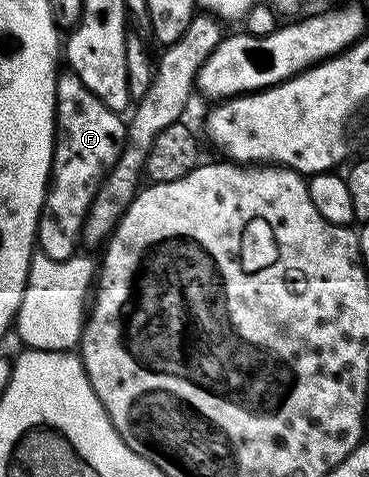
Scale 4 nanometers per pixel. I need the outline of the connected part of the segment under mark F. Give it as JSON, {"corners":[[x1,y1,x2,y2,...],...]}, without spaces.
{"corners":[[61,73,56,79,56,143,52,149,52,173,40,223,36,225,38,250,54,261,65,261,77,253,90,204,124,147,126,122,110,109,77,74]]}

